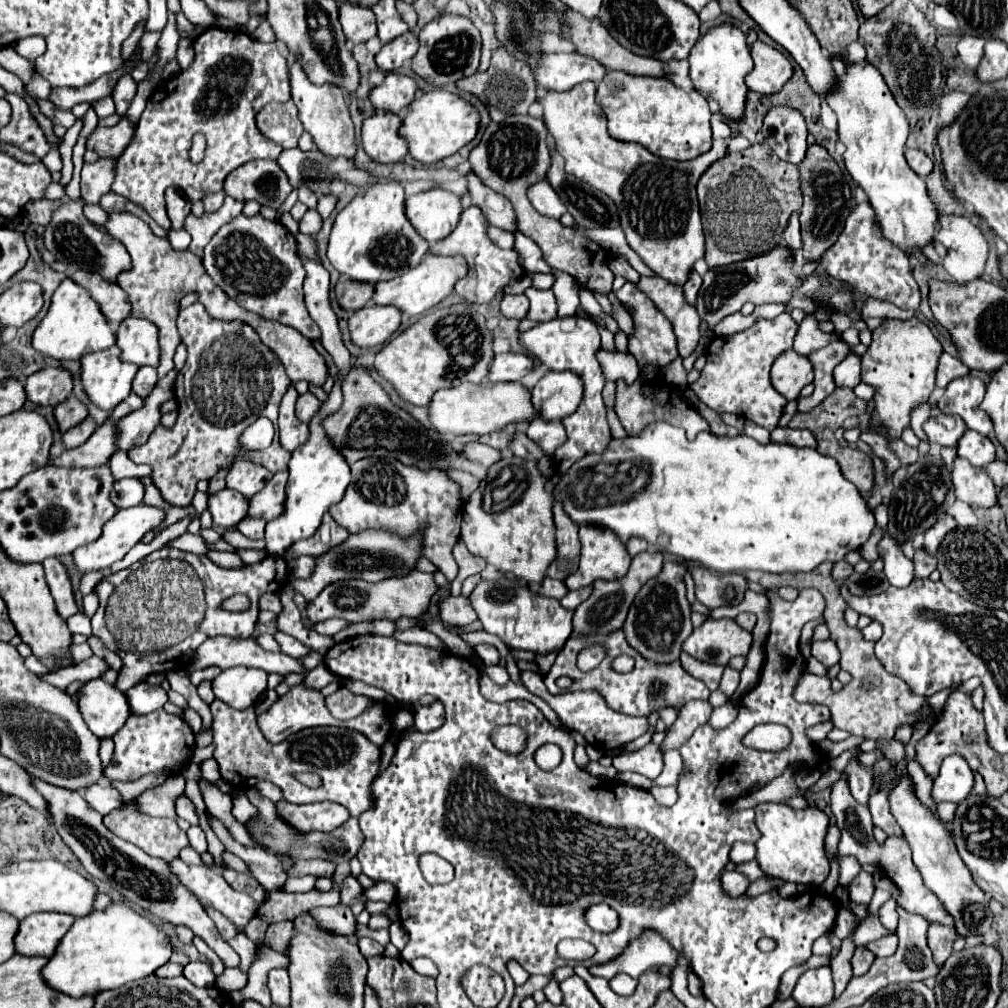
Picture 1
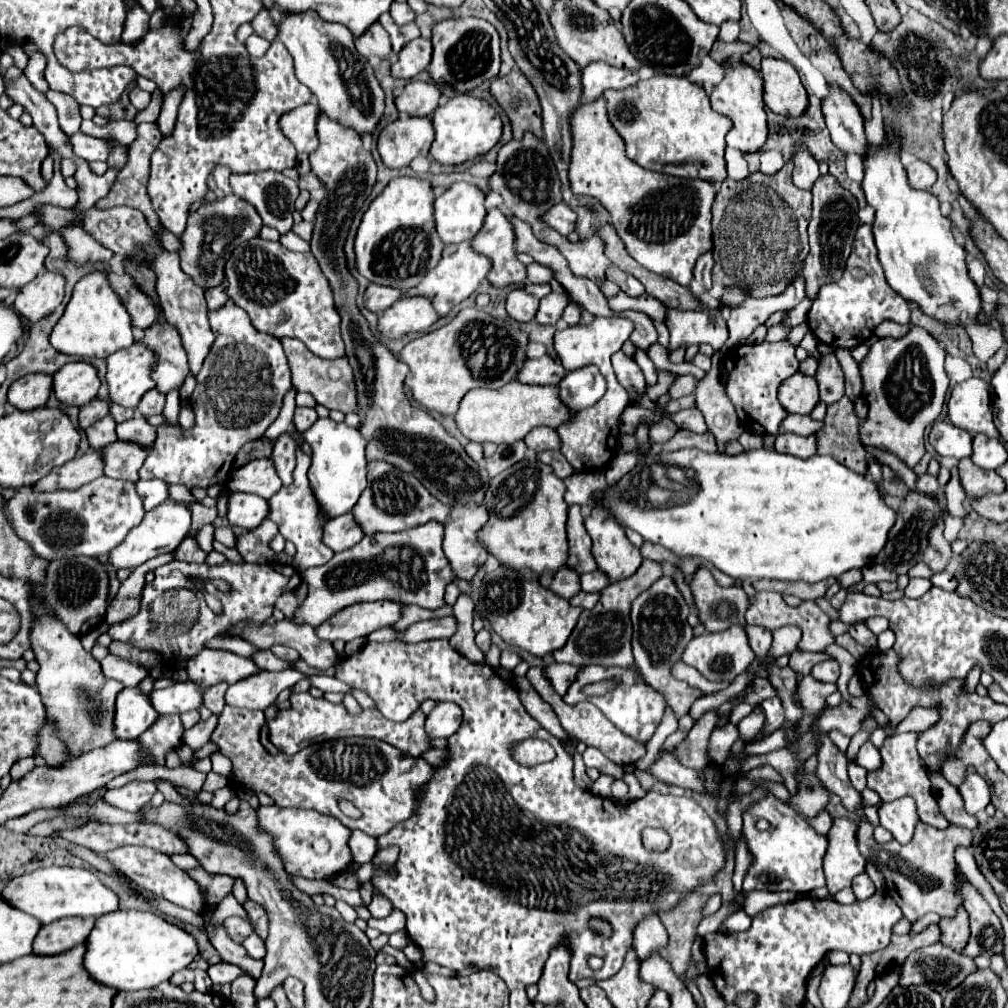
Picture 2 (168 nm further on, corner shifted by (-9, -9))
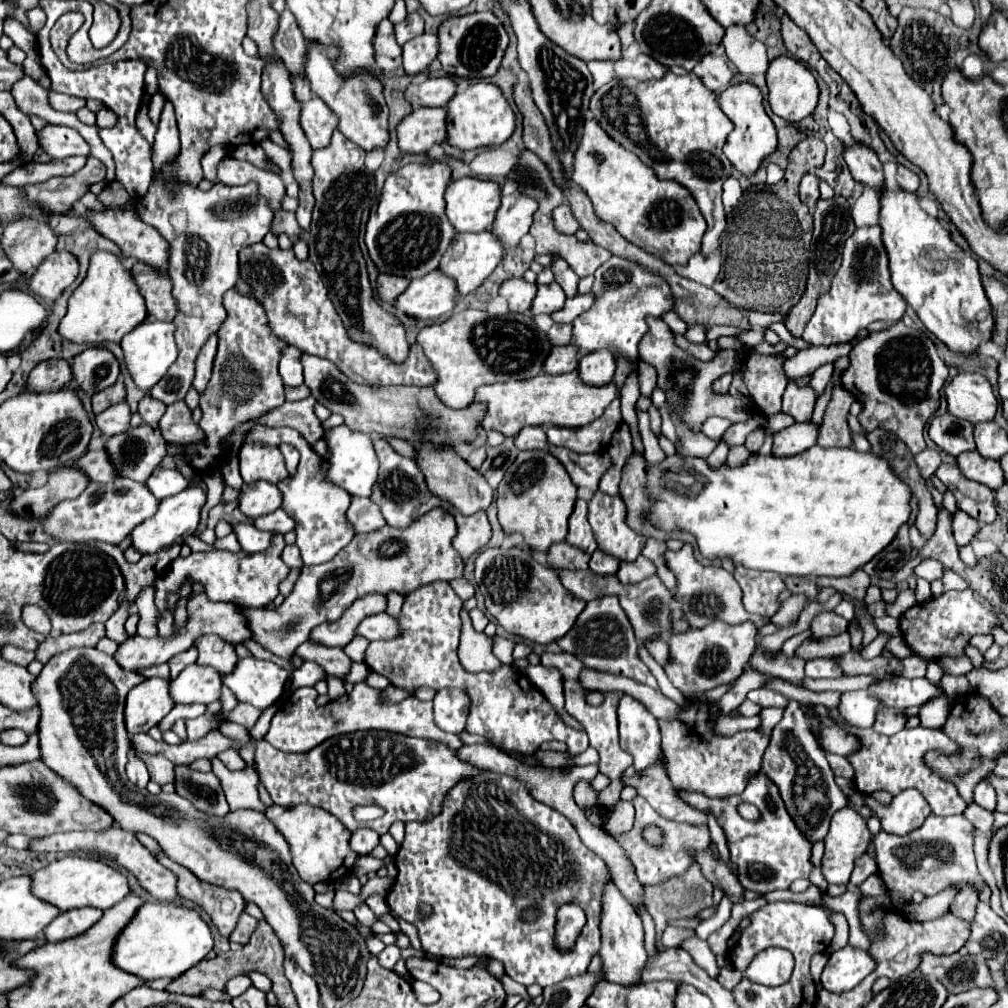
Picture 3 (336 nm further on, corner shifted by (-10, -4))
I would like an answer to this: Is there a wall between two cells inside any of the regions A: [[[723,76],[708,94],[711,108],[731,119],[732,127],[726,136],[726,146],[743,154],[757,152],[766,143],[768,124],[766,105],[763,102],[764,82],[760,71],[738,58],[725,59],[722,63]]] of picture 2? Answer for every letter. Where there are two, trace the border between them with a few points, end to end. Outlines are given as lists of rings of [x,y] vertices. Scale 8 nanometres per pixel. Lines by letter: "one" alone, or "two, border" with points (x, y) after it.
A: one

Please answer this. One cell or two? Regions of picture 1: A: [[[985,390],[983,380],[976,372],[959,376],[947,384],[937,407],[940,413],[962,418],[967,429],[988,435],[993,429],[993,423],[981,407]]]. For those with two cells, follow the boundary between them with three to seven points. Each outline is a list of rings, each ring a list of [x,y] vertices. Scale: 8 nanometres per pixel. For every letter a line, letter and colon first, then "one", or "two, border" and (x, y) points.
A: one

